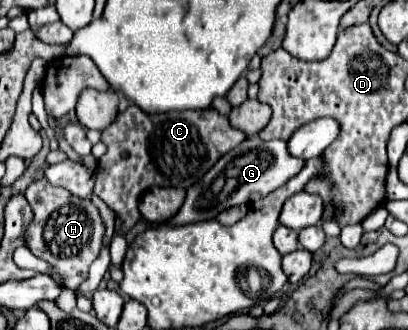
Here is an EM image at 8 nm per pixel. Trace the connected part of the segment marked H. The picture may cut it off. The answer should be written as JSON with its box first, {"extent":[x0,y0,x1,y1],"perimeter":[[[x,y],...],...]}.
{"extent":[25,179,105,291],"perimeter":[[[45,179],[33,181],[27,187],[25,197],[33,209],[33,219],[25,227],[25,239],[29,251],[35,257],[45,259],[57,271],[53,277],[57,285],[75,291],[79,283],[85,281],[89,265],[99,255],[101,241],[105,235],[105,227],[97,207],[89,199],[79,199],[67,189],[53,187]]]}

